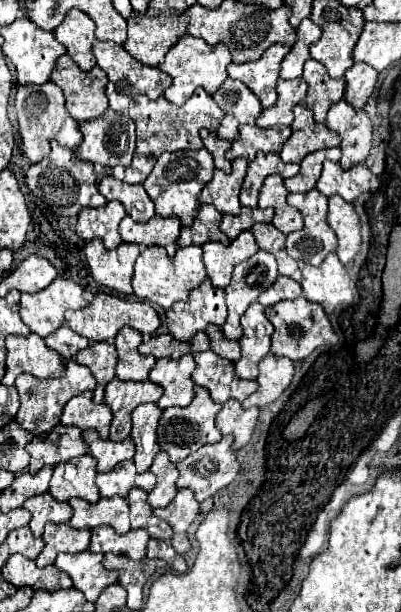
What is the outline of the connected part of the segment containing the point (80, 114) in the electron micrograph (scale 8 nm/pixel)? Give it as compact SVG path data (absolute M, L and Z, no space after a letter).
M63 55L53 69L51 81L63 89L67 111L75 121L95 119L109 107L105 95L107 77L99 67L83 73L69 55Z

